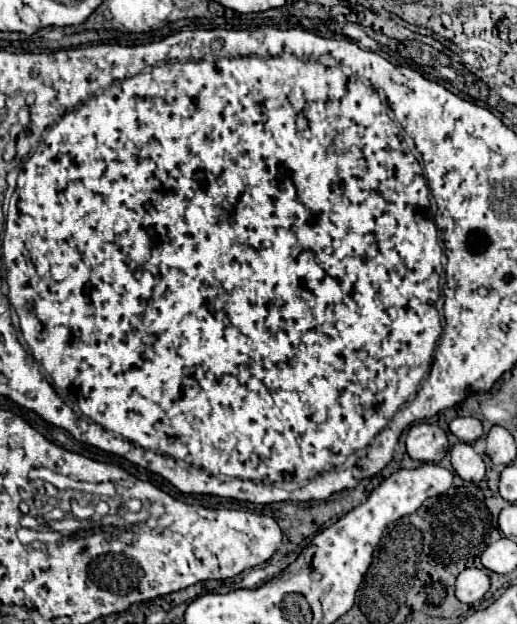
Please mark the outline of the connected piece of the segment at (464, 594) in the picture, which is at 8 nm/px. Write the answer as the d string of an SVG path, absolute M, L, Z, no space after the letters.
M464 569L456 579L456 597L462 603L478 603L490 589L490 577L482 569Z

